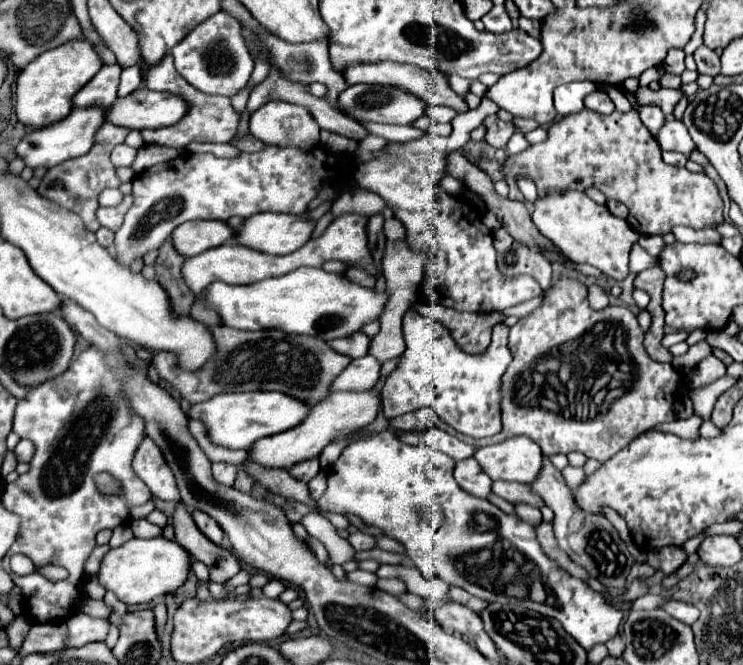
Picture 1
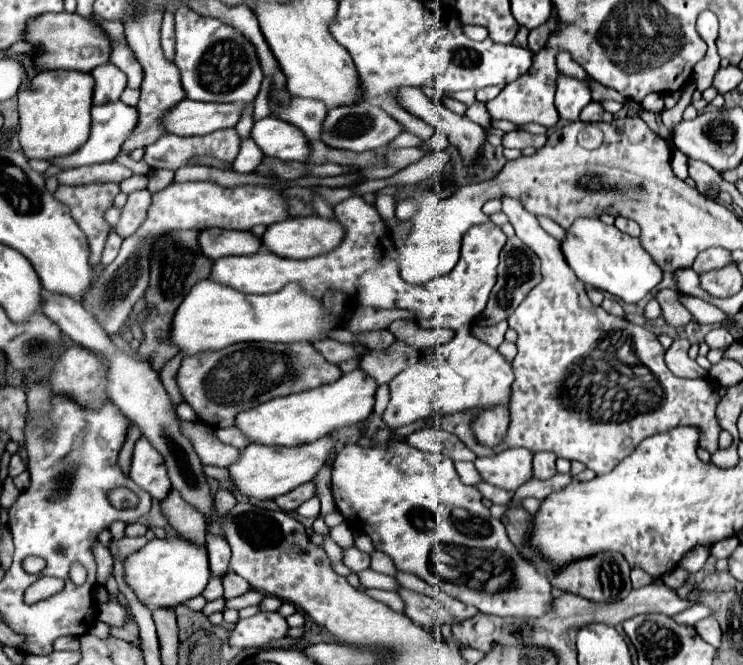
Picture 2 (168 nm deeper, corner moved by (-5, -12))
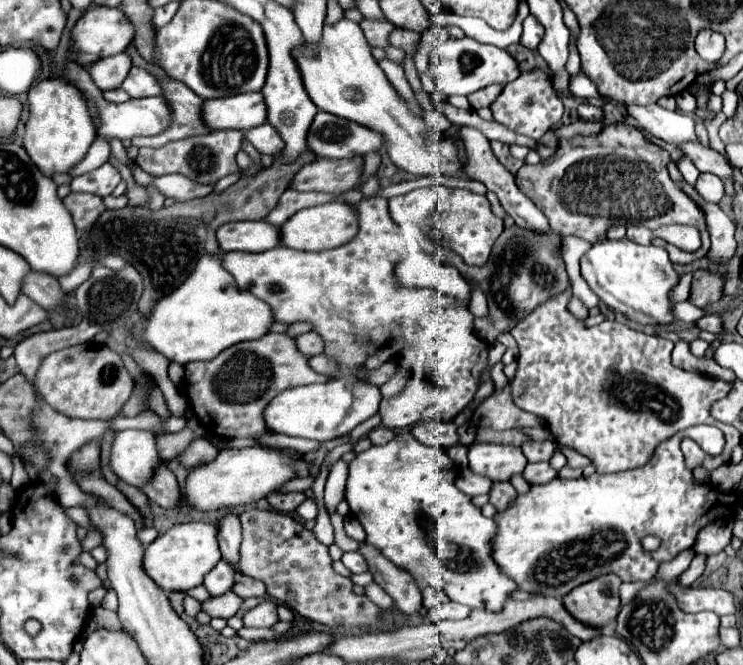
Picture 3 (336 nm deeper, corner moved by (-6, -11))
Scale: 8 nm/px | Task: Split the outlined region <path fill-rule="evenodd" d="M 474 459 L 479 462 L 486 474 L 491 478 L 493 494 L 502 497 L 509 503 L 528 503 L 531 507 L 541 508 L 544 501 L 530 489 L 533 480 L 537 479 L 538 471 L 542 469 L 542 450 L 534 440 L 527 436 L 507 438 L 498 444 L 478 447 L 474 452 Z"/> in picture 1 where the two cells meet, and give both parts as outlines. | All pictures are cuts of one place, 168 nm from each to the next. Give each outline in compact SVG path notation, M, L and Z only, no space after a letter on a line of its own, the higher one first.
M527 436L507 438L498 444L478 447L474 459L493 481L531 484L542 469L542 450Z
M507 480L492 481L491 491L509 503L528 503L537 509L545 505L541 497L530 489L529 484Z

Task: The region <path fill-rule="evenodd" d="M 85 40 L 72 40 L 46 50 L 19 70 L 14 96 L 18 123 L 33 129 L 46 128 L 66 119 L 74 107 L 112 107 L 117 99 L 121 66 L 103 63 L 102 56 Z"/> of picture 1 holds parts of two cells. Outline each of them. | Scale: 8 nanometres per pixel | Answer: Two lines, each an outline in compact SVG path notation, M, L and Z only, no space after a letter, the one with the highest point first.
M72 40L46 50L19 70L14 96L14 111L18 123L33 129L46 128L66 119L72 113L76 93L86 86L103 65L102 56L85 40Z
M103 63L94 78L74 96L73 106L112 107L117 99L120 85L121 66Z

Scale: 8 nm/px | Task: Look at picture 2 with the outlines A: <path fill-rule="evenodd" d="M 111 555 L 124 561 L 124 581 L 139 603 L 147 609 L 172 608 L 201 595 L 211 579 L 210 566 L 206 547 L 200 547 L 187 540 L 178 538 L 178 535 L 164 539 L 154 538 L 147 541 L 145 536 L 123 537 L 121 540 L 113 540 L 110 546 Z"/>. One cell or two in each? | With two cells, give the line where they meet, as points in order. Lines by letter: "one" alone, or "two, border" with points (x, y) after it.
A: two, border (147, 541), (135, 550), (124, 560)

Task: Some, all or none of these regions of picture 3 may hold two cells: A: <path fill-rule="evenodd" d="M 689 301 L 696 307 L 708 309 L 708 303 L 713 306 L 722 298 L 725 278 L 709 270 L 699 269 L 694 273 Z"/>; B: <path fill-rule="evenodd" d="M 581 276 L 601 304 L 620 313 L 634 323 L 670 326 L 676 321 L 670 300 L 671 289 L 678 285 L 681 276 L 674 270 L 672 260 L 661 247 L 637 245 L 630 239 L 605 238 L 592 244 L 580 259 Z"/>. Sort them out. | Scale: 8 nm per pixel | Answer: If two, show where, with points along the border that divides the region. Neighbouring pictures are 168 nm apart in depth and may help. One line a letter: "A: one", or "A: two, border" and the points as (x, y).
A: one
B: one

